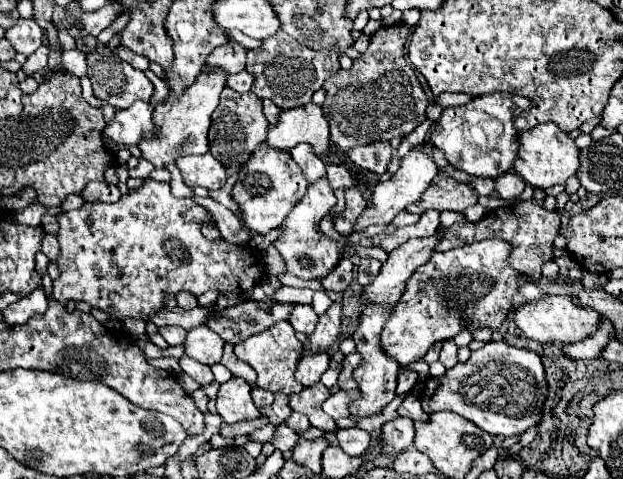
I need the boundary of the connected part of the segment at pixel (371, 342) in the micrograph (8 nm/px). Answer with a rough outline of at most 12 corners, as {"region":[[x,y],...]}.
{"region":[[368,303],[352,339],[362,399],[352,419],[380,413],[396,397],[400,367],[382,349],[394,307]]}

